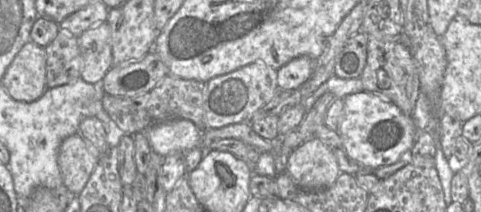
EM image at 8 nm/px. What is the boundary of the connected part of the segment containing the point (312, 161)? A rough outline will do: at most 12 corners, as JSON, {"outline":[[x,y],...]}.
{"outline":[[319,139],[294,149],[285,171],[306,190],[329,188],[341,173]]}

